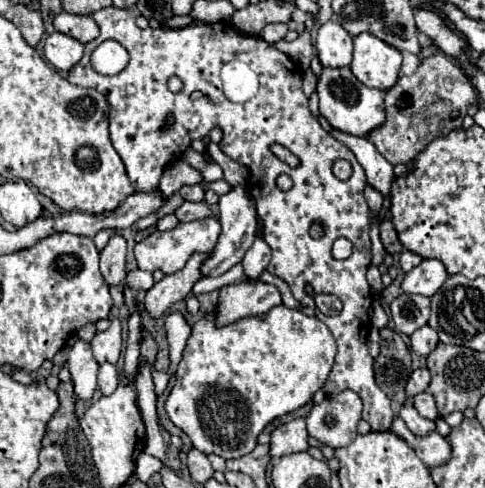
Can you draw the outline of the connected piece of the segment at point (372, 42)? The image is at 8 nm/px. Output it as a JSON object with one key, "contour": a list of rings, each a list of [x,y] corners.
{"contour":[[[361,33],[355,39],[351,71],[367,87],[387,91],[399,79],[401,53],[375,35]]]}

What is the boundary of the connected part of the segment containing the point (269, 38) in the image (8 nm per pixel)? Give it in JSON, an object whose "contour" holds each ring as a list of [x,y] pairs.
{"contour":[[[269,23],[269,25],[263,29],[261,37],[263,37],[267,43],[277,43],[277,41],[285,39],[285,33],[287,33],[287,31],[289,31],[289,29],[287,29],[285,23]]]}

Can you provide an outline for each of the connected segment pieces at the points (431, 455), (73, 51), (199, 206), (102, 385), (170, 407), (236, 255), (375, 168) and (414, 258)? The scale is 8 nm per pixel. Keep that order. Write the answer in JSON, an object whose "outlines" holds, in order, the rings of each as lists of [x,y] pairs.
{"outlines":[[[[397,417],[397,419],[393,421],[391,431],[393,431],[395,435],[399,435],[401,439],[405,439],[405,441],[413,447],[413,451],[417,453],[417,457],[419,457],[429,469],[445,465],[445,463],[449,461],[449,457],[451,457],[451,445],[449,445],[449,441],[447,441],[445,437],[441,437],[437,431],[433,431],[433,433],[429,433],[429,435],[425,435],[425,437],[415,437],[415,435],[405,427],[405,423],[403,423],[401,417]]],[[[51,33],[45,39],[45,57],[47,61],[59,69],[59,71],[69,71],[73,65],[79,63],[81,55],[83,55],[83,43],[79,43],[77,39],[63,35],[63,33]]],[[[185,201],[177,211],[175,217],[179,221],[195,221],[195,219],[203,219],[203,217],[217,217],[217,213],[207,205],[207,203],[193,203],[193,201]]],[[[103,363],[99,367],[99,391],[103,395],[111,395],[119,385],[119,373],[117,367],[111,363]]],[[[279,305],[263,317],[241,319],[229,327],[213,327],[213,315],[205,315],[205,319],[191,329],[191,337],[175,375],[175,385],[165,401],[165,411],[171,423],[187,433],[193,447],[201,453],[217,453],[223,459],[241,457],[253,451],[257,435],[275,417],[291,413],[311,401],[311,397],[323,387],[335,355],[337,345],[325,323],[317,317],[307,317],[299,309]]],[[[239,185],[233,187],[233,191],[229,191],[227,195],[219,197],[219,221],[221,221],[221,235],[213,247],[213,251],[209,253],[209,257],[201,263],[201,275],[203,277],[217,277],[223,275],[225,271],[229,271],[233,265],[241,263],[245,251],[253,245],[255,237],[257,237],[257,211],[255,201],[249,191]]],[[[337,129],[329,131],[329,133],[353,151],[353,155],[357,157],[357,161],[361,163],[361,167],[367,173],[369,185],[373,185],[383,195],[389,195],[389,183],[393,179],[393,165],[389,161],[385,161],[385,157],[377,151],[377,147],[365,137],[353,137],[347,133],[339,133]]],[[[403,251],[401,253],[401,259],[399,259],[399,265],[405,273],[409,273],[413,267],[417,267],[419,263],[423,261],[423,257],[419,257],[417,253],[411,253],[411,251]]]]}

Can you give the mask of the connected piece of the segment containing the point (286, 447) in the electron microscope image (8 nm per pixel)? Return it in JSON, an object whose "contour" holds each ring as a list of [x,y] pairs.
{"contour":[[[293,419],[285,425],[279,425],[271,433],[269,441],[269,455],[271,457],[283,457],[285,453],[297,453],[297,451],[307,451],[307,429],[305,429],[305,419]]]}

